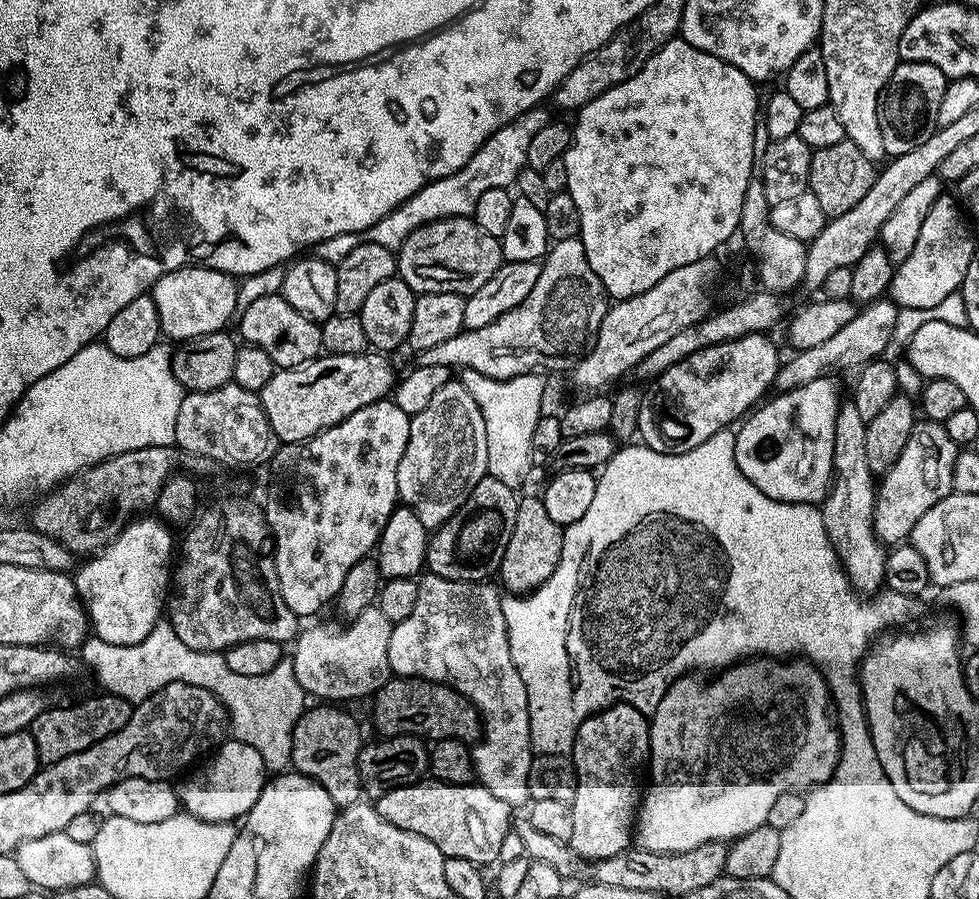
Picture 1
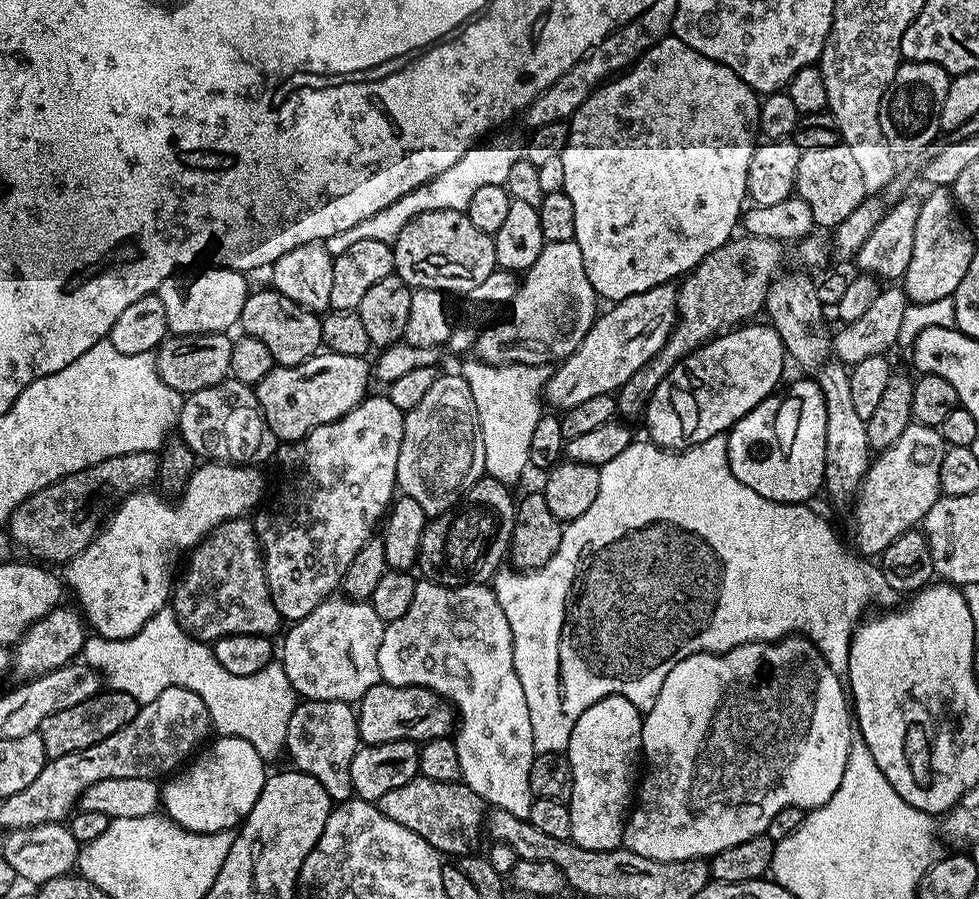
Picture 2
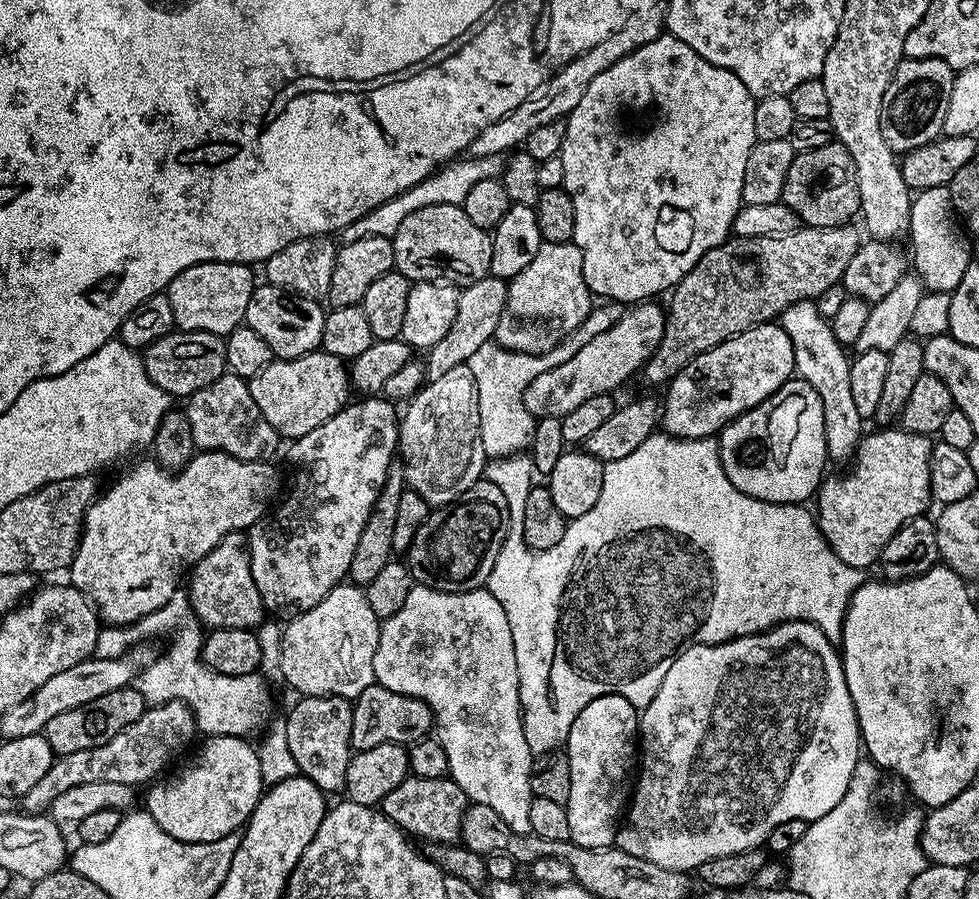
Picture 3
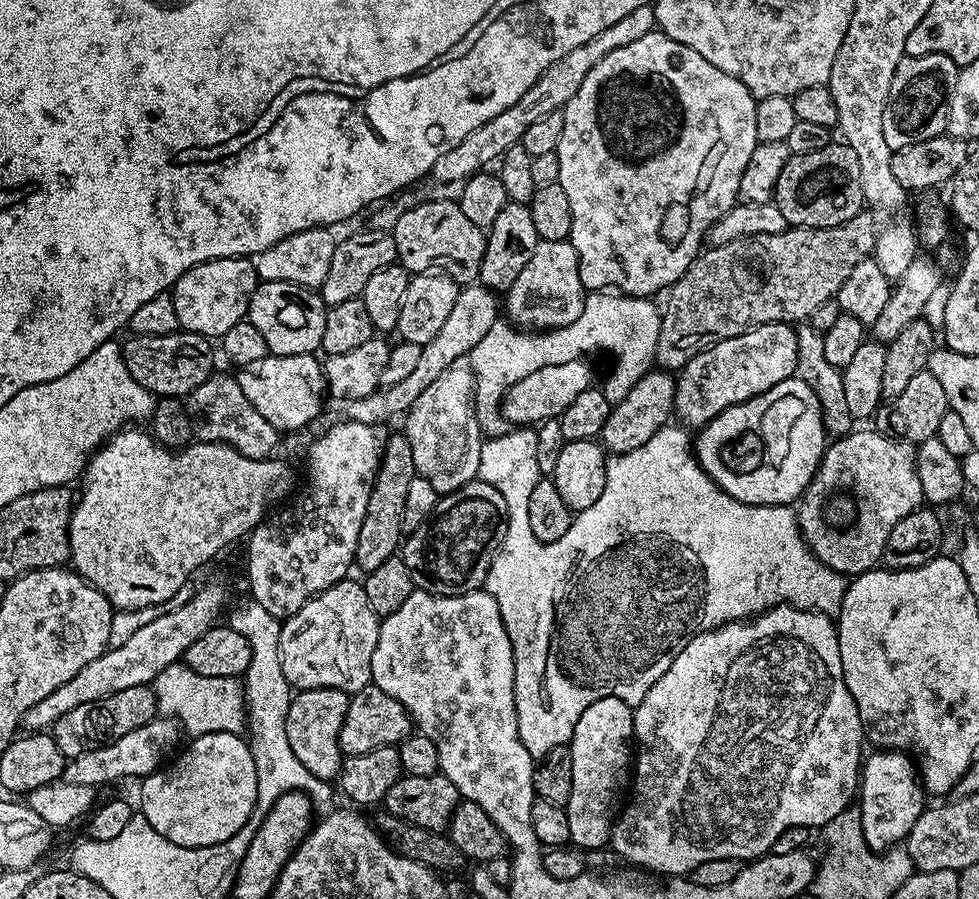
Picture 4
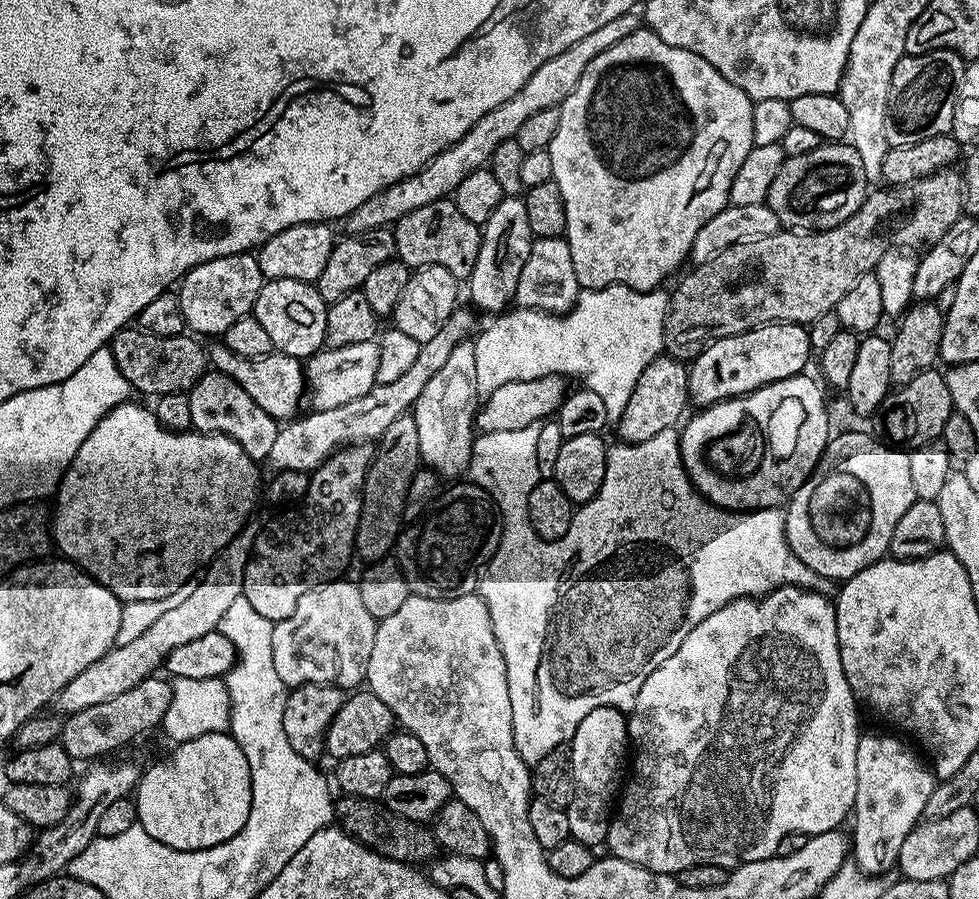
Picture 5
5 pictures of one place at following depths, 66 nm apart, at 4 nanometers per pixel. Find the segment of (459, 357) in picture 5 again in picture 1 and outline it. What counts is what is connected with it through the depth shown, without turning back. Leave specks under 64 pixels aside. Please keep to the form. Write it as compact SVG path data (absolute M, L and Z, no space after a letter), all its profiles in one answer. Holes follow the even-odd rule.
M452 378L446 386L442 386L442 390L438 390L438 394L434 394L434 398L430 398L430 403L426 405L426 410L422 410L417 416L412 417L410 422L410 438L406 442L406 450L402 454L402 462L398 462L398 500L401 505L410 510L414 510L414 514L418 514L422 526L426 526L430 530L441 528L454 513L466 502L466 498L470 498L470 490L474 490L474 486L478 486L478 482L482 482L484 476L489 475L487 468L487 444L486 444L486 425L482 418L482 411L479 410L479 404L470 396L466 386L460 384L459 379Z

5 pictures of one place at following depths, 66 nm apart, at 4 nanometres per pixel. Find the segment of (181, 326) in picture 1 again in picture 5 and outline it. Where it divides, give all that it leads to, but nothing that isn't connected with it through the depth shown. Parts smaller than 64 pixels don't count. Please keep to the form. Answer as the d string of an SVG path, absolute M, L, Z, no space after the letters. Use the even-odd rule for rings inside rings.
M252 254L219 256L194 266L178 284L185 329L200 338L223 337L233 322L238 322L238 318L249 315L255 309L256 299L265 282L256 257Z

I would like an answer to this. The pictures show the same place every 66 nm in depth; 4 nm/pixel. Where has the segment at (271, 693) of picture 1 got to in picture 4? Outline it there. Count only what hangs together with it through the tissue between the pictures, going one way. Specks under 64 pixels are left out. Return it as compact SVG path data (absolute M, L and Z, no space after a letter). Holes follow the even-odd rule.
M182 662L171 664L153 680L157 713L176 719L183 731L198 737L208 733L241 733L247 721L247 701L238 678L210 678L197 674Z

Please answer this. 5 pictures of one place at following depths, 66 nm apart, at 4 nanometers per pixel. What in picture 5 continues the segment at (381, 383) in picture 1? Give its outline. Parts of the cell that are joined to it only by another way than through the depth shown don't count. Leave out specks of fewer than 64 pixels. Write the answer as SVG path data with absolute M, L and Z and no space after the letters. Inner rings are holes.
M222 342L209 343L206 351L209 365L215 371L234 378L234 382L238 382L238 386L242 386L242 390L246 390L246 394L250 394L250 398L254 398L254 402L258 402L258 406L262 406L262 410L276 421L287 422L301 411L300 399L306 396L306 372L301 357L273 351L272 355L262 358L242 358L242 354L234 354L234 350Z

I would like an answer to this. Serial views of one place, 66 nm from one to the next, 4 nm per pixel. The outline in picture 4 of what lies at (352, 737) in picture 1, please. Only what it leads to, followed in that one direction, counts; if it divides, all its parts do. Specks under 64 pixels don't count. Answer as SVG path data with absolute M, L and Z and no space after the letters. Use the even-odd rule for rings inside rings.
M305 688L297 691L290 702L290 710L286 710L286 738L290 741L290 750L294 750L298 762L314 774L314 778L335 781L340 774L340 767L344 765L344 753L340 751L338 734L342 730L342 718L346 718L346 706L349 693L333 688Z

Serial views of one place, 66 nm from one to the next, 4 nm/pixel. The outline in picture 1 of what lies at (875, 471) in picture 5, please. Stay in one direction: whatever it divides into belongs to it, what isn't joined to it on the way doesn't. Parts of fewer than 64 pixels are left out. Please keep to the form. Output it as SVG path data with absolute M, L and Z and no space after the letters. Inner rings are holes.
M927 418L916 423L906 450L898 454L898 462L884 473L876 490L874 530L883 544L895 546L907 541L918 518L951 494L957 451L958 445L946 434L943 423Z

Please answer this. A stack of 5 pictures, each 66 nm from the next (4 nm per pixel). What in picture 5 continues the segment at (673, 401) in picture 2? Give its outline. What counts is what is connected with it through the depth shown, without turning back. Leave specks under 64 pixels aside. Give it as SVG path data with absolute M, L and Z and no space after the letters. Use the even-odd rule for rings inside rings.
M764 324L761 328L752 328L730 338L722 338L714 342L706 350L702 350L691 361L688 370L688 398L693 405L707 406L720 400L728 400L731 396L747 396L755 388L773 384L775 380L785 380L791 376L801 375L808 364L808 355L813 355L810 346L808 329L803 324Z

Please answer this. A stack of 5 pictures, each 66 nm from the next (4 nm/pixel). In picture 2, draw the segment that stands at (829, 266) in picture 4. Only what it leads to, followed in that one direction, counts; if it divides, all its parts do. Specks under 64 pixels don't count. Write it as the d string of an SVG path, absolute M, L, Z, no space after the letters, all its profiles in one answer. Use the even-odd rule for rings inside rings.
M740 234L706 254L706 258L683 277L678 288L676 325L672 327L670 338L666 338L662 350L658 350L650 362L634 370L614 394L617 413L625 421L639 421L643 417L650 398L654 398L654 390L658 390L658 382L670 374L674 365L725 330L743 325L765 311L770 286L782 272L780 263L784 260L784 252L780 248L783 247L779 240Z

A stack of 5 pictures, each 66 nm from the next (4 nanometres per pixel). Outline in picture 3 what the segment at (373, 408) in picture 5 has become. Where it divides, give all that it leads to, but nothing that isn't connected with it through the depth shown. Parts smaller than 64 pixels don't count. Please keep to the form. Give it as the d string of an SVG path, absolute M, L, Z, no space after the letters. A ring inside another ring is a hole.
M489 275L478 282L467 285L458 298L458 314L454 314L454 322L450 330L433 348L426 352L426 376L428 380L442 378L449 370L454 370L456 364L465 363L481 346L489 343L495 337L498 318L502 318L502 310L506 306L508 286L497 276Z

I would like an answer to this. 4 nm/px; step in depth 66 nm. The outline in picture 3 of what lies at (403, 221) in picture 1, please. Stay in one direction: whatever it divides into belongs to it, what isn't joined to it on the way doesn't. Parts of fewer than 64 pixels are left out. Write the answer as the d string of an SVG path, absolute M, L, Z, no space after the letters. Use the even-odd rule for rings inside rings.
M499 156L457 158L437 168L431 176L427 176L422 182L410 186L410 190L406 190L401 196L395 196L386 202L382 202L382 206L373 207L362 218L358 218L350 226L346 226L342 230L343 243L358 242L358 238L370 238L371 236L387 236L390 238L398 230L398 226L402 226L402 218L406 218L406 214L414 214L414 210L422 210L422 206L463 205L470 186L482 182L482 178L497 178L501 171L502 160Z

